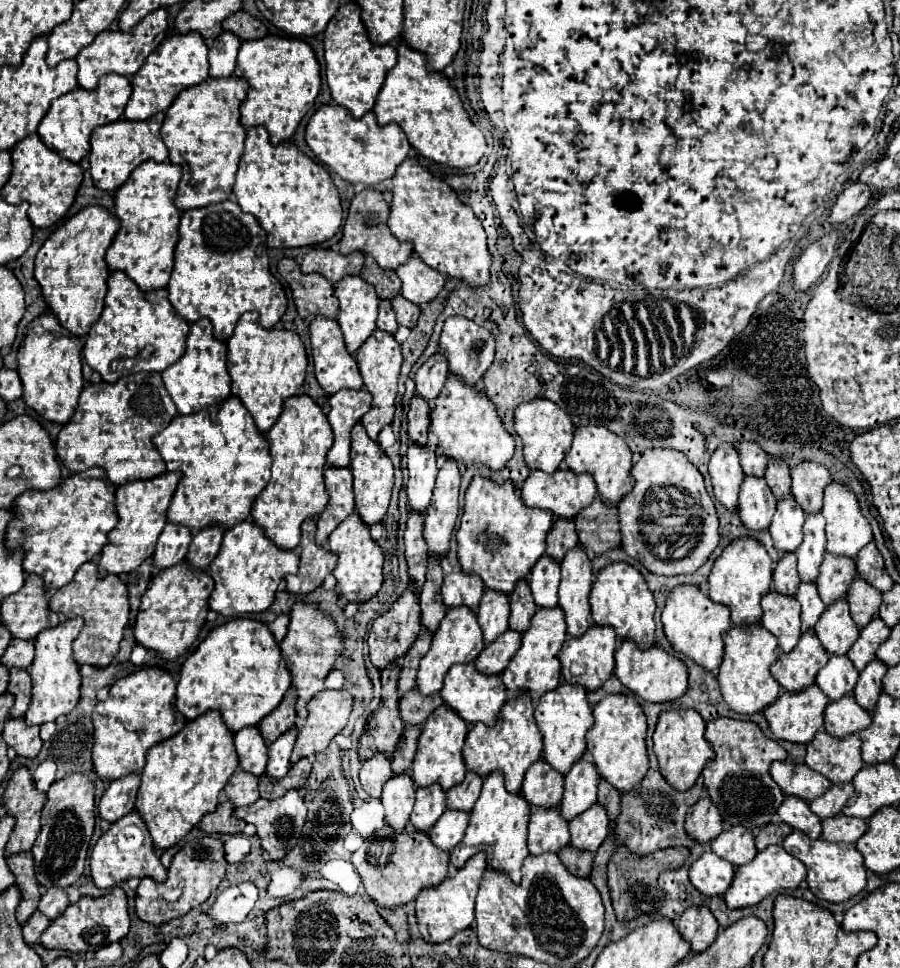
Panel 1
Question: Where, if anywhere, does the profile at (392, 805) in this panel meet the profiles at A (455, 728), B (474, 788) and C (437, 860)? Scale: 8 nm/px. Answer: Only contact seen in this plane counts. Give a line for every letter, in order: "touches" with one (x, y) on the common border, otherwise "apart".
A: touches (413, 779)
B: apart
C: touches (402, 829)

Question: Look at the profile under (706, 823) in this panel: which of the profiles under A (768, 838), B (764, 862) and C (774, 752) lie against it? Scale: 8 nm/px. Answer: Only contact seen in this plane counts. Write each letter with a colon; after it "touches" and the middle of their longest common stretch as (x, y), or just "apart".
A: apart
B: apart
C: touches (717, 807)

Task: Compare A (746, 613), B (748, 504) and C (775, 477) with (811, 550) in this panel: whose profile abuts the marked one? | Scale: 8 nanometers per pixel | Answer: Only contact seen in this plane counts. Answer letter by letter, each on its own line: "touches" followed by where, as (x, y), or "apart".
A: apart
B: apart
C: apart

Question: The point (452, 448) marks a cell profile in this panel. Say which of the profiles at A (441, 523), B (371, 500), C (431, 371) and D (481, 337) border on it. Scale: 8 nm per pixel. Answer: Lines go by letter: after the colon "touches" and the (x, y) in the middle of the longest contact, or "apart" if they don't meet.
A: touches (451, 458)
B: apart
C: touches (441, 389)
D: touches (463, 379)

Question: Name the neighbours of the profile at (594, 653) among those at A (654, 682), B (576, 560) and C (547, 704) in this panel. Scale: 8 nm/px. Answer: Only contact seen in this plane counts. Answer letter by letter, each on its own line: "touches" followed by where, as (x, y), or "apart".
A: touches (614, 656)
B: touches (581, 633)
C: touches (575, 683)

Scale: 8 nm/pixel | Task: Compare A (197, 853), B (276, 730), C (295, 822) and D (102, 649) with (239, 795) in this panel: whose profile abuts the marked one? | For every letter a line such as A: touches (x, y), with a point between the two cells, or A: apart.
A: apart
B: apart
C: touches (247, 804)
D: apart

